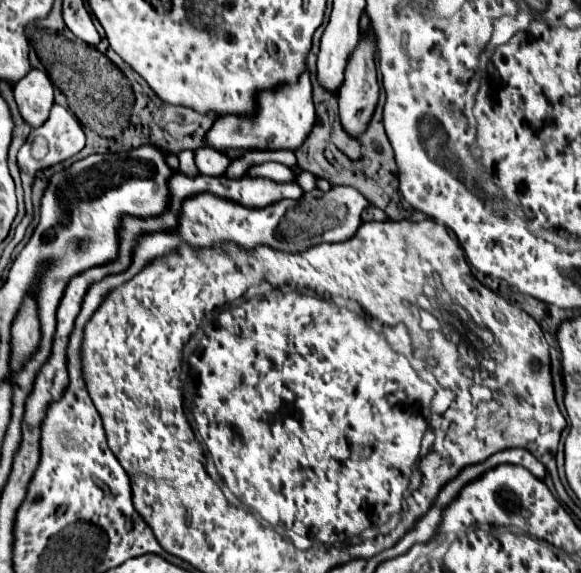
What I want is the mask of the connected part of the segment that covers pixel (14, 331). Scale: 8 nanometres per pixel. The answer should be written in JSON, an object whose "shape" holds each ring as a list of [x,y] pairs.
{"shape":[[[25,299],[21,311],[17,313],[13,327],[11,327],[11,357],[13,357],[13,369],[19,369],[23,361],[35,351],[39,345],[39,319],[37,319],[37,305],[35,299]]]}

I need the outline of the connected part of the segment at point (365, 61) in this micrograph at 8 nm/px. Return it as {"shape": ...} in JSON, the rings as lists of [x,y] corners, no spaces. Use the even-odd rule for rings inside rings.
{"shape":[[[367,33],[367,37],[361,39],[359,45],[353,49],[353,55],[349,57],[349,63],[345,67],[345,81],[339,93],[339,113],[345,131],[349,131],[351,135],[359,135],[365,131],[377,105],[379,85],[377,85],[377,71],[375,71],[375,51],[377,51],[375,37],[373,33]]]}

